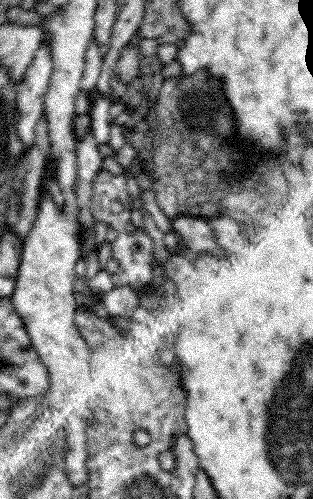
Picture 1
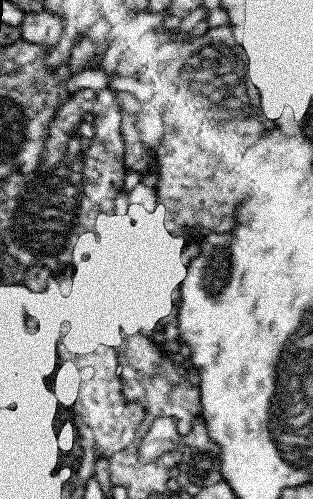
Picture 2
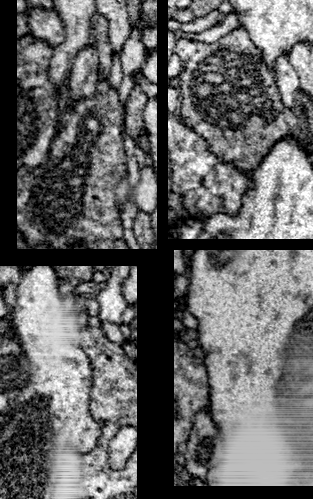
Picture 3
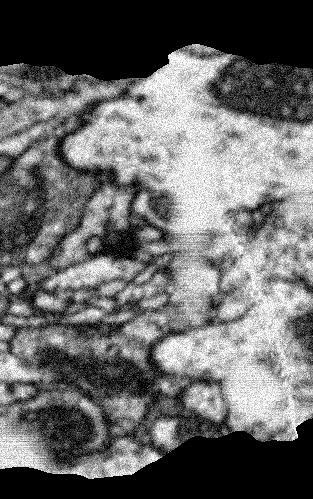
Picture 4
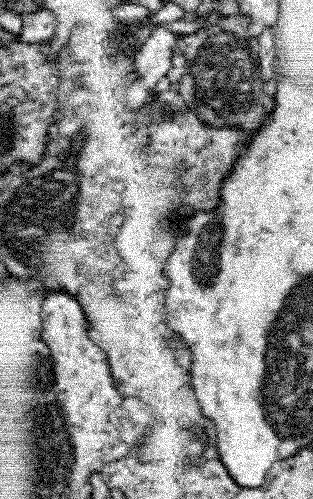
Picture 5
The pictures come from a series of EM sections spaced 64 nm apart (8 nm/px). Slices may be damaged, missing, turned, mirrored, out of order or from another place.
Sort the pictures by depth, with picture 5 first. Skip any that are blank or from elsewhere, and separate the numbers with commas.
5, 2, 3, 4, 1

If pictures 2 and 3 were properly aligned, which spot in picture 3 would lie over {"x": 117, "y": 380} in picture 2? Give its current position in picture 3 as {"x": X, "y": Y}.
{"x": 89, "y": 388}

